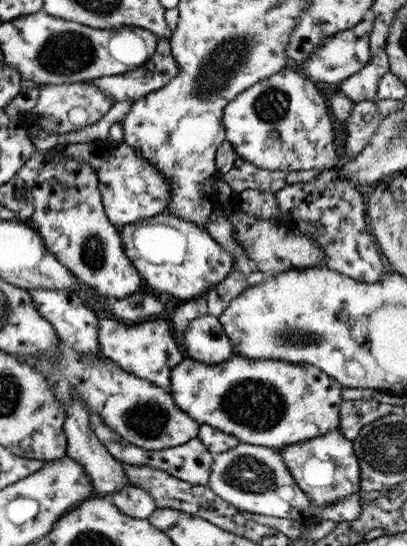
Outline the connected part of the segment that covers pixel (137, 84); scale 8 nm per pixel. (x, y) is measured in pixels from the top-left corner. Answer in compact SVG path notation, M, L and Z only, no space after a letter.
M160 36L156 37L149 58L138 69L84 82L98 86L104 93L110 94L115 102L129 99L132 103L151 91L164 87L176 73L178 64L170 54L169 38Z

